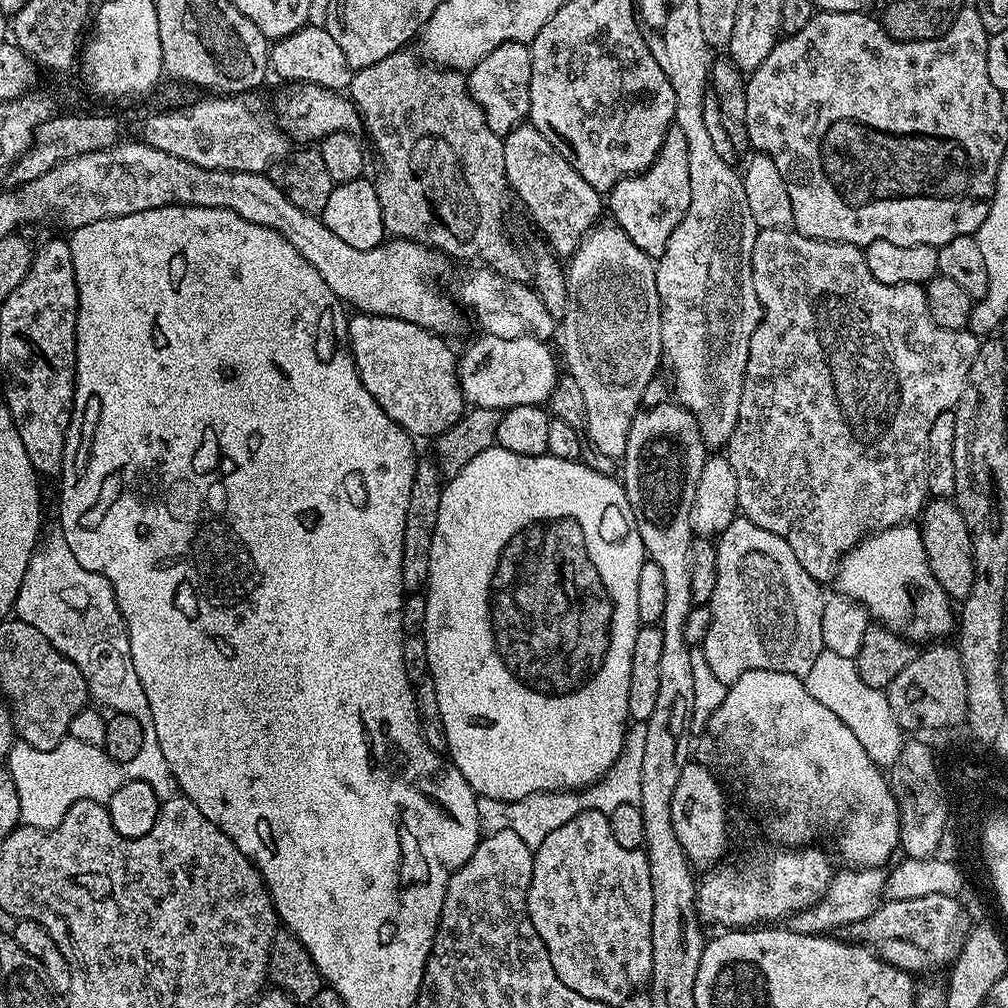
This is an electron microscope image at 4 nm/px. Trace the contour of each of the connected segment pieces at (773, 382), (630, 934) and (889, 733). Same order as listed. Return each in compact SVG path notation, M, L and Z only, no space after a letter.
M762 228L756 233L754 242L754 254L752 255L752 277L754 278L754 294L758 294L760 303L760 325L754 330L750 338L750 358L746 362L746 374L744 375L744 385L742 386L742 398L738 406L738 422L734 426L734 434L728 439L726 445L726 455L730 466L734 470L734 478L738 482L738 498L736 499L739 511L743 519L754 522L754 526L762 526L762 530L770 530L770 534L778 534L794 550L794 558L802 562L802 570L810 574L817 582L831 581L840 563L841 556L848 552L856 544L859 544L865 536L870 536L874 532L881 532L887 528L893 528L899 524L906 524L915 521L924 511L925 503L929 499L928 490L928 443L930 442L930 426L934 426L934 418L943 412L951 412L955 409L958 398L962 398L962 386L966 386L966 374L970 374L970 366L974 363L974 354L978 354L980 340L976 335L967 330L955 332L946 330L930 318L930 306L926 302L923 284L887 284L878 282L874 274L866 266L866 258L863 251L857 245L846 244L843 240L815 240L809 236L803 236L792 228Z
M579 812L566 826L553 830L542 846L534 849L528 917L550 954L554 974L558 974L570 990L582 994L582 998L602 1002L605 1006L619 1006L652 979L654 890L650 886L648 853L643 848L619 845L605 813Z
M822 651L818 658L814 658L810 674L802 679L811 696L817 702L822 702L822 706L826 706L830 714L836 714L850 728L854 738L858 738L858 742L862 744L862 750L866 750L875 764L891 766L895 763L902 745L902 730L894 718L894 710L890 710L887 695L881 689L866 686L866 682L862 682L855 660L842 658L842 654Z

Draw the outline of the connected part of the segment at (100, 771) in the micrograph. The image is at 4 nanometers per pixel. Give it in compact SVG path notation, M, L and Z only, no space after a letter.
M65 738L54 750L34 750L29 744L13 743L8 750L6 767L18 794L20 824L45 830L56 828L74 802L107 802L114 790L124 784L124 776L128 776L128 768L116 768L116 760L108 757L103 748L86 746L86 742L71 738Z

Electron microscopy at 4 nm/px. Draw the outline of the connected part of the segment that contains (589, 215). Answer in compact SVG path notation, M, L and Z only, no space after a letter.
M525 122L517 124L508 131L504 141L504 161L506 162L506 178L509 189L524 203L530 219L536 228L548 239L547 247L557 257L568 258L576 251L587 232L601 219L602 196L538 134L538 130Z

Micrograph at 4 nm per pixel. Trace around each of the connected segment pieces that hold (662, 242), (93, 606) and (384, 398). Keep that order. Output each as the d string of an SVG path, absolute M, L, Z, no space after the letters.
M675 126L668 129L666 138L654 158L654 162L644 172L639 172L636 176L626 176L612 187L612 191L607 193L606 208L612 211L611 219L619 228L650 257L658 258L666 250L666 242L670 242L670 234L686 218L686 210L690 210L690 150L686 142L686 134Z
M59 526L39 541L19 586L14 609L19 620L34 626L38 634L46 634L48 641L78 666L88 683L88 695L97 705L136 718L136 700L144 700L146 690L136 688L136 680L132 680L138 670L134 670L130 638L112 584L74 558Z
M356 312L348 317L348 342L362 386L370 390L374 402L398 426L408 431L413 438L435 438L454 426L466 411L466 401L460 389L458 356L452 353L447 339L429 332L414 322L406 322L389 316L371 316L369 312Z

